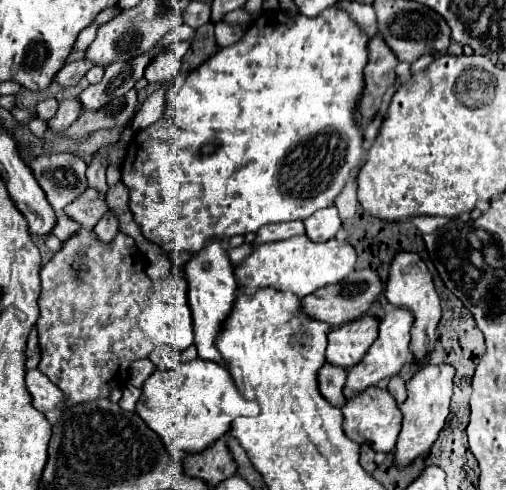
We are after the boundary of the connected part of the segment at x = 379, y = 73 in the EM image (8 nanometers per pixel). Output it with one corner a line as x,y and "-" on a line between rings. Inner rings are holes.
380,34
370,38
368,52
370,52
368,54
370,60
364,68
366,88
360,100
360,108
358,108
358,118
362,122
370,120
380,110
386,90
396,80
396,66
398,66
396,54
388,50
388,44
384,42
384,38
380,38

